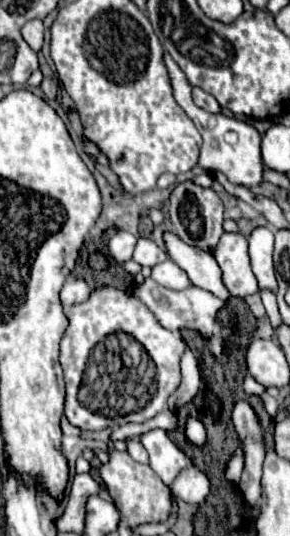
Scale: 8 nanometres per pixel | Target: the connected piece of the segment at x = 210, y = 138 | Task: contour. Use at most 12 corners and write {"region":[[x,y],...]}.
{"region":[[167,51],[175,101],[203,137],[197,167],[231,183],[263,183],[259,131],[213,115]]}

